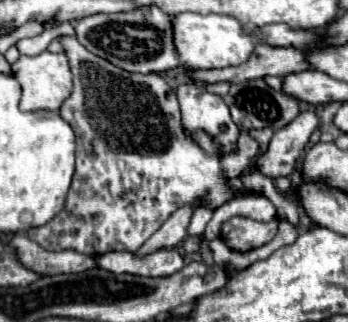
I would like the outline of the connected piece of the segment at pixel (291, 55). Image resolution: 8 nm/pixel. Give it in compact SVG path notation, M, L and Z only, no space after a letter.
M258 42L250 58L238 66L226 66L220 70L194 70L192 76L200 82L246 82L264 76L288 76L294 72L312 70L308 52L294 46L268 46Z

